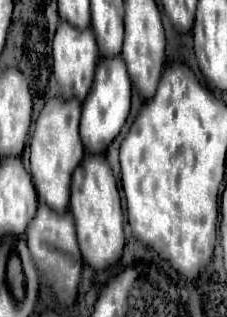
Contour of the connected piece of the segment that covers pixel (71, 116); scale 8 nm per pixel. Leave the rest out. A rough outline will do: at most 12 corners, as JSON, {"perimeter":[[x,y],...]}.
{"perimeter":[[48,100],[30,140],[40,202],[68,212],[84,156],[78,100]]}

